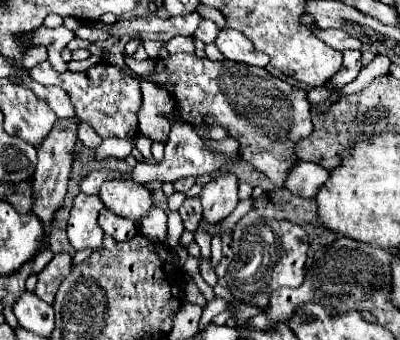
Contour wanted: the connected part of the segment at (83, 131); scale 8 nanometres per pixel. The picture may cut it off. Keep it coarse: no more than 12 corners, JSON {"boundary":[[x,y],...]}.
{"boundary":[[79,122],[77,138],[87,148],[97,148],[101,136],[89,124]]}

